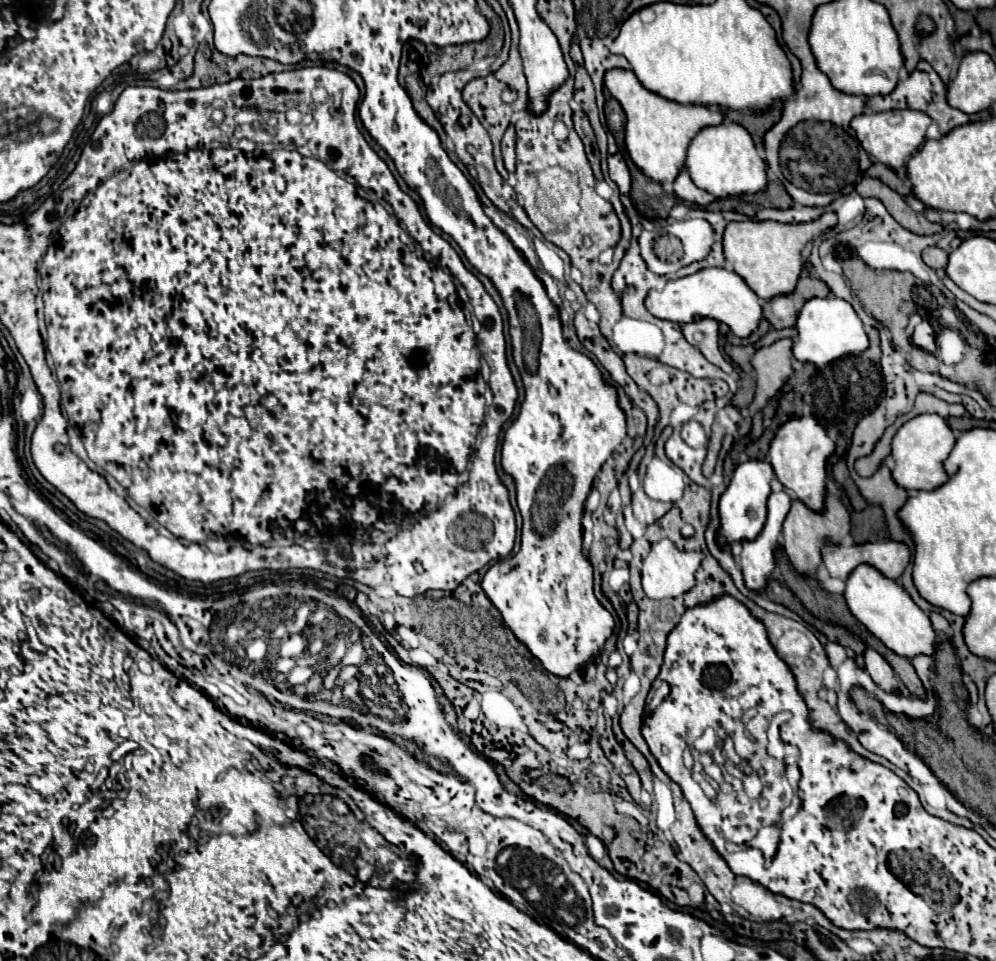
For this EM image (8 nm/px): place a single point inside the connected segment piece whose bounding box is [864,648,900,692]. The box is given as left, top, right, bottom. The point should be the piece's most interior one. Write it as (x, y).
(881, 672)

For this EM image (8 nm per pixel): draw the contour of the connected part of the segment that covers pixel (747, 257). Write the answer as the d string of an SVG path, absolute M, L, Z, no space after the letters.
M826 212L814 222L806 224L780 224L780 222L730 222L724 232L724 256L726 262L744 278L744 282L762 298L770 300L780 294L790 294L796 288L796 280L802 272L804 246L836 226L836 214Z

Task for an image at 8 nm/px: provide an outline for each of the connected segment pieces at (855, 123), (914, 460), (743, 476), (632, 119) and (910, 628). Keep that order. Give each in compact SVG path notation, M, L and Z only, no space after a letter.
M888 110L888 112L876 112L876 114L860 114L852 120L852 130L856 132L856 138L860 140L862 148L872 154L878 162L886 164L892 170L898 170L906 164L906 160L918 150L918 146L926 140L926 128L932 122L932 118L924 112L916 110Z
M920 414L908 420L892 440L892 458L896 462L892 476L898 486L906 490L934 490L948 480L944 460L954 448L956 438L944 418L938 414Z
M748 460L740 464L730 480L728 490L720 498L720 528L716 530L716 542L718 546L730 546L734 542L744 542L744 540L754 540L764 522L766 522L766 500L772 492L770 482L774 476L774 468L768 462L762 460Z
M608 70L604 84L610 94L622 104L626 112L626 148L632 162L652 180L664 184L674 182L686 162L686 150L690 140L706 126L722 124L724 116L712 112L706 106L684 106L672 100L666 100L650 90L646 90L632 70Z
M860 564L850 578L846 580L844 592L850 612L876 636L886 648L898 656L914 658L918 654L932 656L936 652L936 632L930 624L930 618L912 602L908 592L894 580L882 576L876 568Z

